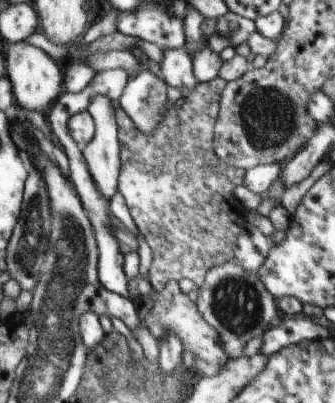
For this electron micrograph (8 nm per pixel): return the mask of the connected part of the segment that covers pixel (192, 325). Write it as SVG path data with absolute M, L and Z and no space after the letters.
M169 281L165 288L157 294L153 294L155 304L153 304L153 312L147 314L147 318L142 318L142 322L149 328L151 334L159 339L165 334L177 334L179 340L183 344L185 350L191 350L195 356L195 371L200 376L214 377L221 372L225 364L229 360L227 352L221 346L221 338L217 334L217 330L205 322L205 318L201 316L201 312L197 310L197 304L189 299L180 286L179 281Z

